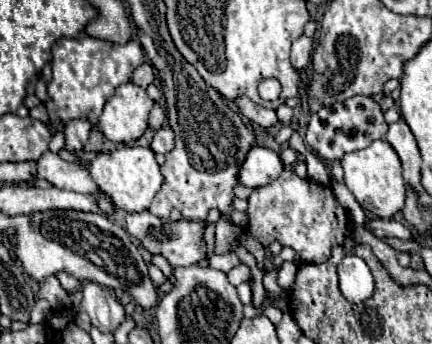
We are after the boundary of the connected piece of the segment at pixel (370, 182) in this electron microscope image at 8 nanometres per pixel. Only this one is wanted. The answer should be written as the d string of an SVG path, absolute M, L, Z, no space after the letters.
M376 140L364 150L344 154L342 158L344 180L358 204L378 218L392 218L402 210L406 198L406 184L402 180L402 164L396 150L386 140Z

